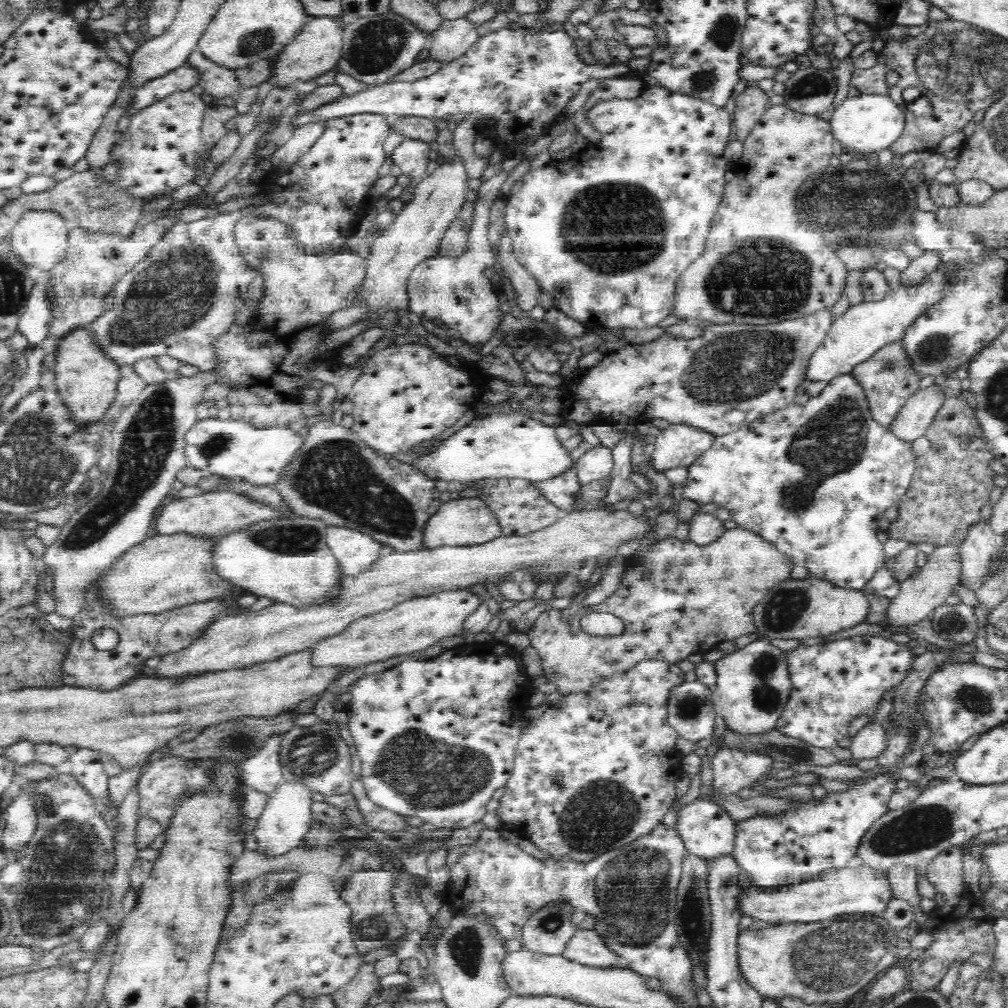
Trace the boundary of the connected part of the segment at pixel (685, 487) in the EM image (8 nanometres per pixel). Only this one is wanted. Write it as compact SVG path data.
M840 375L831 380L818 396L810 397L803 405L793 402L768 414L767 417L760 418L755 422L748 422L738 430L718 435L714 444L708 450L705 450L696 462L686 467L687 476L684 484L679 487L679 493L681 497L694 500L700 504L716 502L720 508L726 508L730 512L730 520L734 520L739 527L763 535L770 542L776 542L775 545L780 550L791 554L796 565L809 569L810 576L834 582L838 586L862 589L866 580L882 567L882 562L884 562L883 544L876 538L879 531L877 522L884 517L887 508L897 505L900 498L906 494L916 470L916 459L918 457L912 440L902 440L891 431L889 426L876 423L869 412L869 404L866 402L864 393L860 390L860 385L856 384L852 377Z

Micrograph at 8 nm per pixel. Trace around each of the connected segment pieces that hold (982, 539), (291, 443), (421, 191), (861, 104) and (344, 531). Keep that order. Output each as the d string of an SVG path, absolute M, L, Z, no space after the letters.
M978 518L968 526L968 532L961 544L962 578L961 583L970 586L981 585L990 554L998 543L998 535L992 525Z
M206 418L184 432L184 454L188 465L197 468L204 474L223 474L224 476L241 476L252 486L259 486L266 482L273 482L276 474L290 462L292 454L300 448L303 441L296 432L286 428L256 429L252 425L240 424L236 421L220 420L220 418Z
M458 159L452 164L442 163L431 175L423 179L420 183L414 185L414 198L412 201L405 203L402 212L398 214L398 218L377 238L370 240L371 253L367 256L368 272L364 286L360 289L357 300L363 296L365 300L369 300L371 304L370 314L376 314L377 309L386 307L389 309L404 309L408 307L409 296L407 295L408 278L416 269L419 262L424 258L430 258L438 252L438 245L444 238L446 229L450 226L450 222L459 214L461 207L464 205L467 195L466 185L469 180L465 172L463 162Z
M858 94L858 96L847 97L842 104L831 109L832 116L828 120L829 130L833 138L840 142L845 152L885 152L890 144L893 144L904 131L904 115L896 107L892 99L877 94Z
M341 526L327 527L326 542L346 576L370 570L383 547L372 535Z

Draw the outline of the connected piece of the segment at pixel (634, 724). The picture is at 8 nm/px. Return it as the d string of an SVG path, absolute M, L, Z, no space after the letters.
M660 660L641 661L630 670L604 678L602 682L592 686L588 691L560 696L558 700L546 708L540 718L529 721L518 739L513 774L511 780L507 782L504 795L500 799L501 805L497 808L503 826L520 832L527 841L533 842L552 857L569 857L576 860L596 858L602 852L620 848L624 844L652 832L656 826L662 823L662 817L671 807L675 798L676 782L680 780L682 773L682 755L676 747L676 738L679 734L668 722L666 704L672 690L686 682L684 676L685 672L676 663Z

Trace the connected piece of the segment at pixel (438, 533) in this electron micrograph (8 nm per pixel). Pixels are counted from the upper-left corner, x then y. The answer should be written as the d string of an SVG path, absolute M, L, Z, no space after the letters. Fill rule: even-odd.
M459 497L440 503L436 512L424 522L424 526L421 527L420 548L418 549L434 550L441 546L479 545L502 535L503 532L492 511L484 508L484 504L476 498Z

